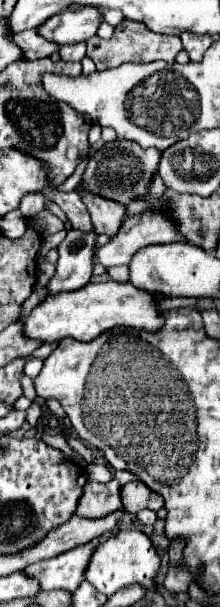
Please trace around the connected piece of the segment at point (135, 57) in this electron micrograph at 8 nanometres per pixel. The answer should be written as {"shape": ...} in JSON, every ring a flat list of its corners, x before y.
{"shape":[[123,21,121,25,115,27,115,33,111,39,99,39,93,37,89,39,89,57,93,59,93,63,97,65,99,71,103,69,111,69,117,67,121,63,151,63,151,61,167,61,167,63,175,63,177,53,181,51,181,39,179,37,169,37,169,35,161,35,161,33,153,33,151,29,147,29,143,23,137,21]]}

